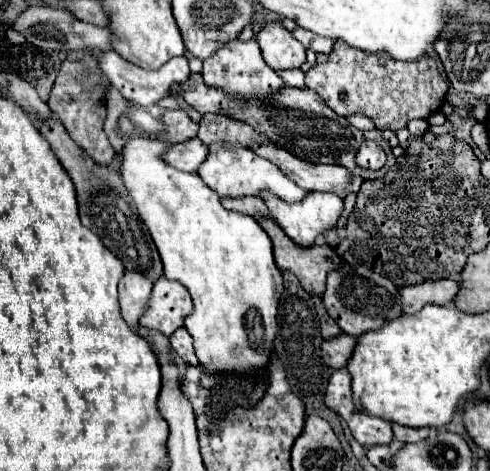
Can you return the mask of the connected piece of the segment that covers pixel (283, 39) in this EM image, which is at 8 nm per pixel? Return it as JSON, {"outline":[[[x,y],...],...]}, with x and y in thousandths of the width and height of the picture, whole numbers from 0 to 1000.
{"outline":[[[541,47],[524,72],[541,132],[557,149],[610,144],[622,132],[622,98],[606,89],[569,47]]]}

